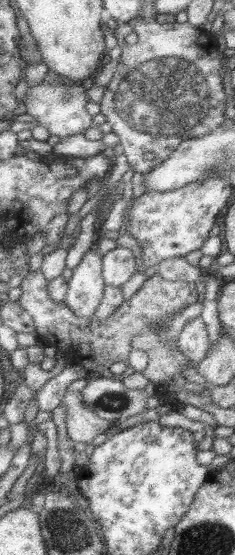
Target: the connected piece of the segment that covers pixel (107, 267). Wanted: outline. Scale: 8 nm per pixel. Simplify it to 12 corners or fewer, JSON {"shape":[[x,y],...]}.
{"shape":[[117,246],[102,256],[105,285],[121,287],[140,262]]}

